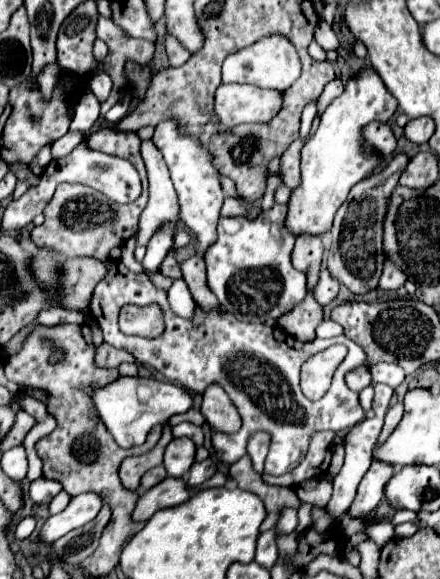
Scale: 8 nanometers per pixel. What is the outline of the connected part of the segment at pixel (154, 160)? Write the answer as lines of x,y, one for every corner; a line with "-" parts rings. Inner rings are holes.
143,140
141,156
149,176
149,204
143,210
139,222
139,236
137,236
139,246
147,244
153,238
153,234
159,232
163,226
179,224
177,192
169,178
169,168
159,148
155,148
153,140

